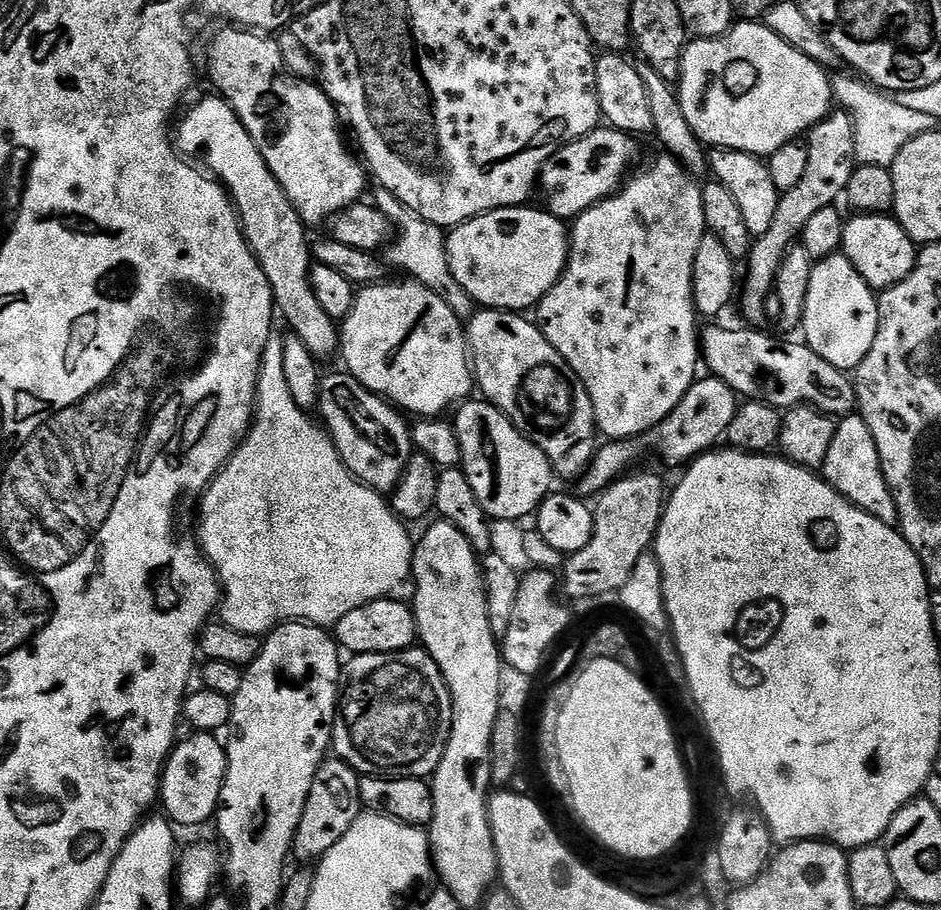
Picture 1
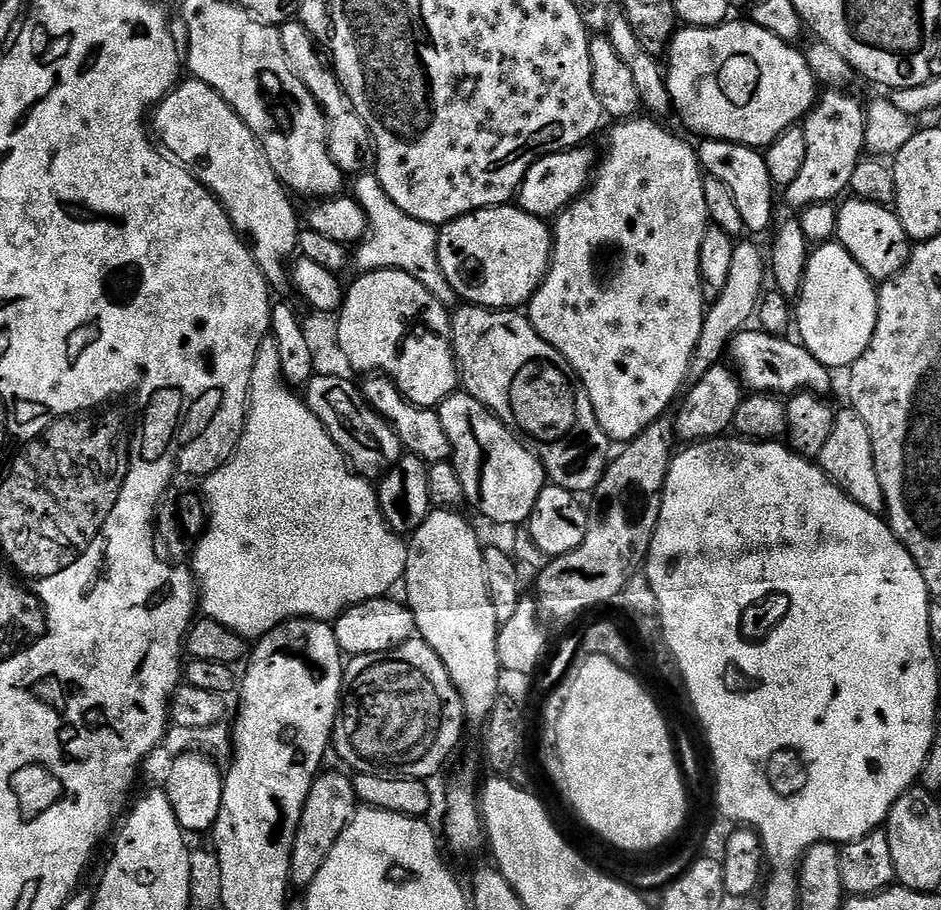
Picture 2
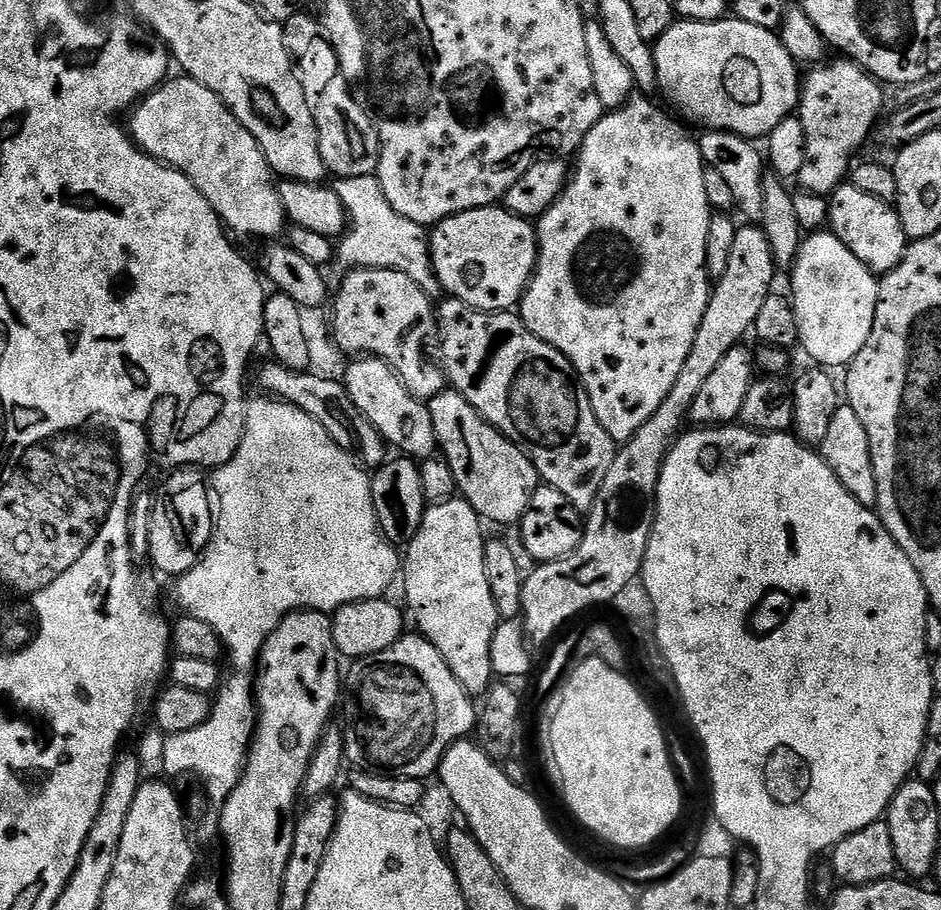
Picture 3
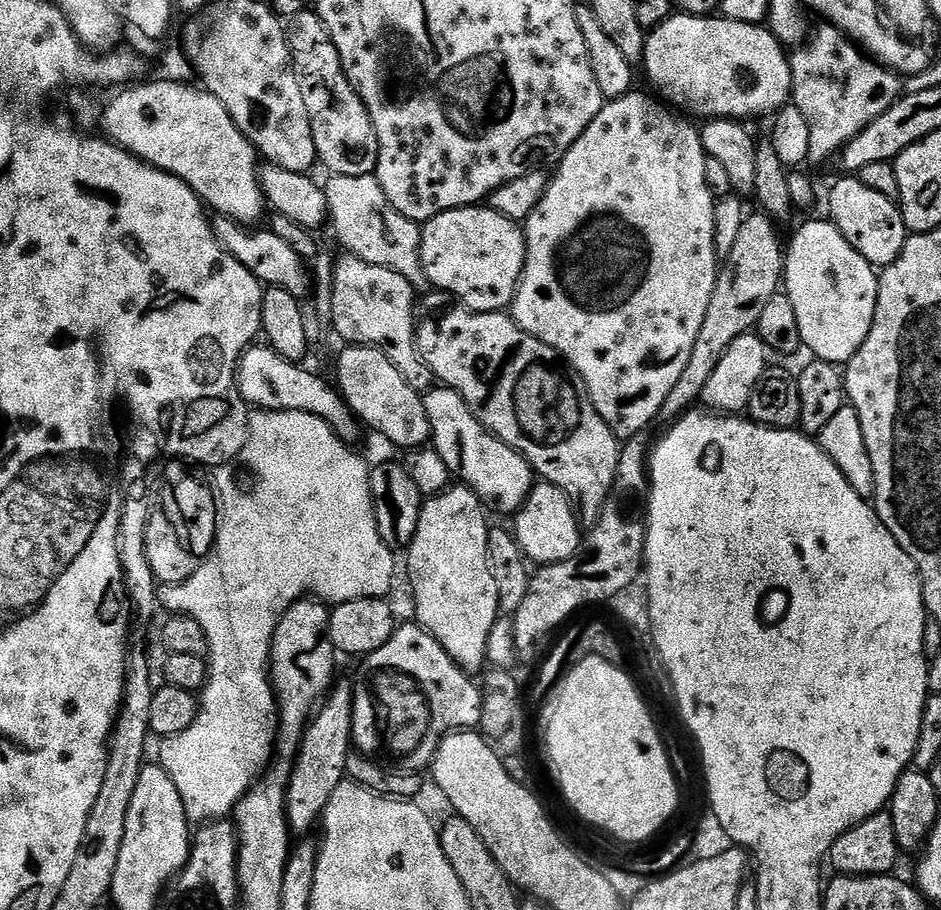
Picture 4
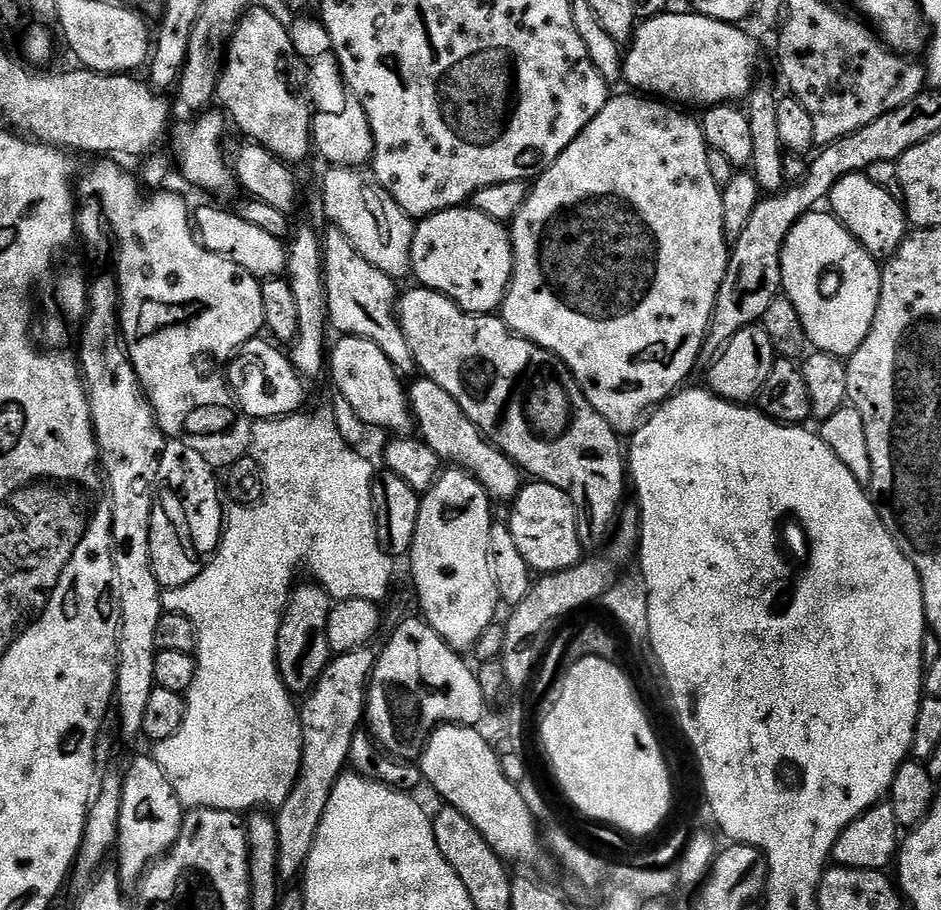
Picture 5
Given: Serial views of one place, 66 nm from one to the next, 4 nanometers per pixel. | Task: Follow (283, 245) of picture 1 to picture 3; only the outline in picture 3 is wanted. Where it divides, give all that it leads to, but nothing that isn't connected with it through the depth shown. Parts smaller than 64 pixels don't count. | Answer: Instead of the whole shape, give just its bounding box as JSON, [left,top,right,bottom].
[126,74,286,237]

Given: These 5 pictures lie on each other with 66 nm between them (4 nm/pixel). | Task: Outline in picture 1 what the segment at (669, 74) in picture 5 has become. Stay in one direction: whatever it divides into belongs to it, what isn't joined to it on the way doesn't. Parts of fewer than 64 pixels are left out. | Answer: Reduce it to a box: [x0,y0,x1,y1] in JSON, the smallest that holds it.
[678,22,834,158]

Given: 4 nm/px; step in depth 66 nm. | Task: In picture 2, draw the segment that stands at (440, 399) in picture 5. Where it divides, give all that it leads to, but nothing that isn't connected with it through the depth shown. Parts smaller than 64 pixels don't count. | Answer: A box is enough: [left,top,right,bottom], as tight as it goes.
[438,390,546,525]

